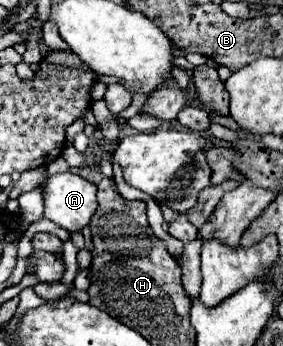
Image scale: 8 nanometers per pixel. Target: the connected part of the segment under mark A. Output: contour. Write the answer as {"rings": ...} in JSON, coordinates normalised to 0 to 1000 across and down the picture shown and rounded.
{"rings":[[[247,494],[233,500],[205,500],[170,512],[163,523],[163,569],[155,569],[155,621],[163,633],[205,645],[212,656],[226,656],[240,673],[283,673],[325,633],[325,616],[339,610],[339,535],[325,535],[318,523],[304,523],[283,506],[261,506]]]}

